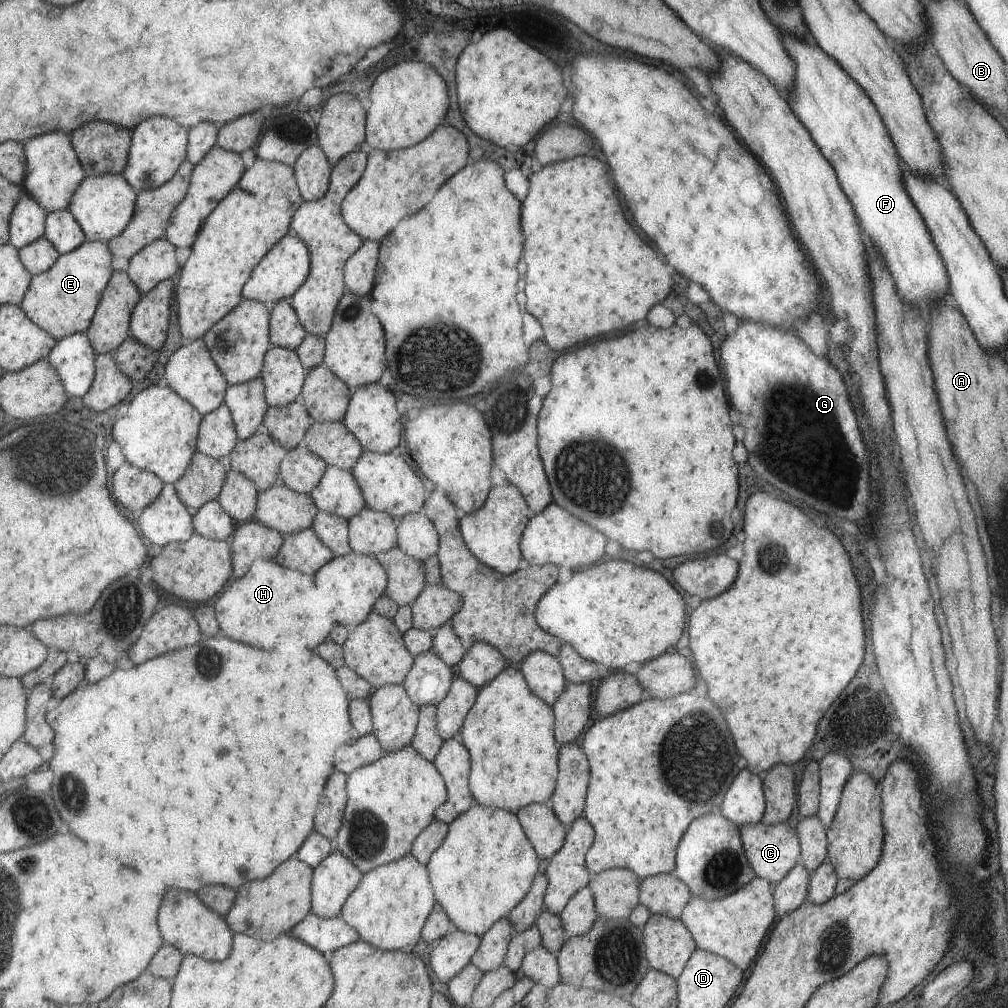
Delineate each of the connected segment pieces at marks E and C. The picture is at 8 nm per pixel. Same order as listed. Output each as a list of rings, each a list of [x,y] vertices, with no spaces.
[[[83,241],[77,248],[60,254],[49,270],[32,275],[20,302],[21,310],[56,341],[73,333],[85,333],[113,273],[111,258],[103,241]]]
[[[761,822],[744,824],[739,827],[740,839],[746,859],[749,861],[755,876],[770,882],[778,883],[800,860],[800,846],[796,830],[791,829],[786,822],[774,825],[764,825]]]

